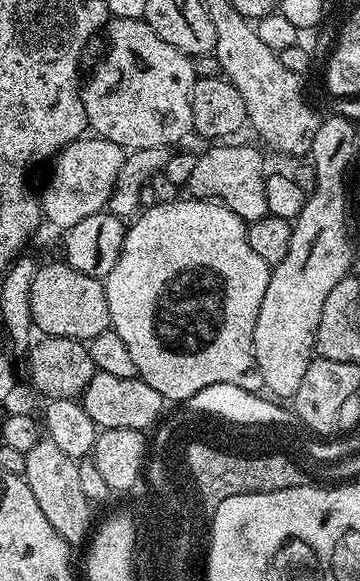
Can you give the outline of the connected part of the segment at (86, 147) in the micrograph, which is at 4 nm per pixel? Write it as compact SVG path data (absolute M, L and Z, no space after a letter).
M84 136L63 147L50 163L51 175L43 186L42 217L66 228L85 220L85 216L100 213L111 198L124 157L123 147L98 136Z

